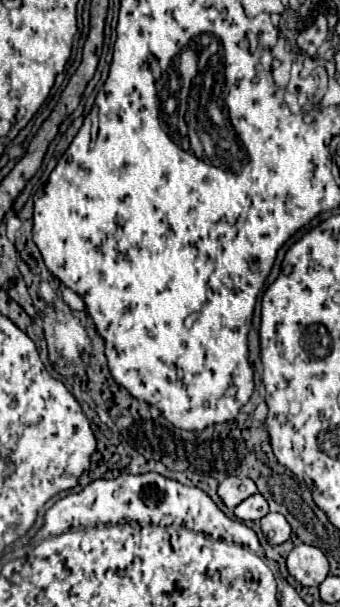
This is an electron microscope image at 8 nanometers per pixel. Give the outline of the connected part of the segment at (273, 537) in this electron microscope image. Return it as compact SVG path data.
M268 512L260 520L260 530L266 536L268 544L284 544L292 532L286 518L282 514L272 514L272 512Z

